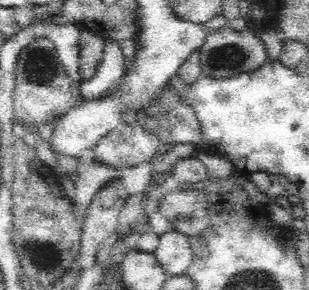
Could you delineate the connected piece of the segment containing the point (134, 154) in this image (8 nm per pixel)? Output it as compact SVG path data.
M133 121L133 124L121 124L119 127L115 127L98 140L96 147L93 148L92 157L95 162L105 163L105 165L111 165L117 169L133 167L141 165L141 162L150 162L151 159L159 157L157 147L161 143L162 141L156 131L150 132L141 125L141 122Z

